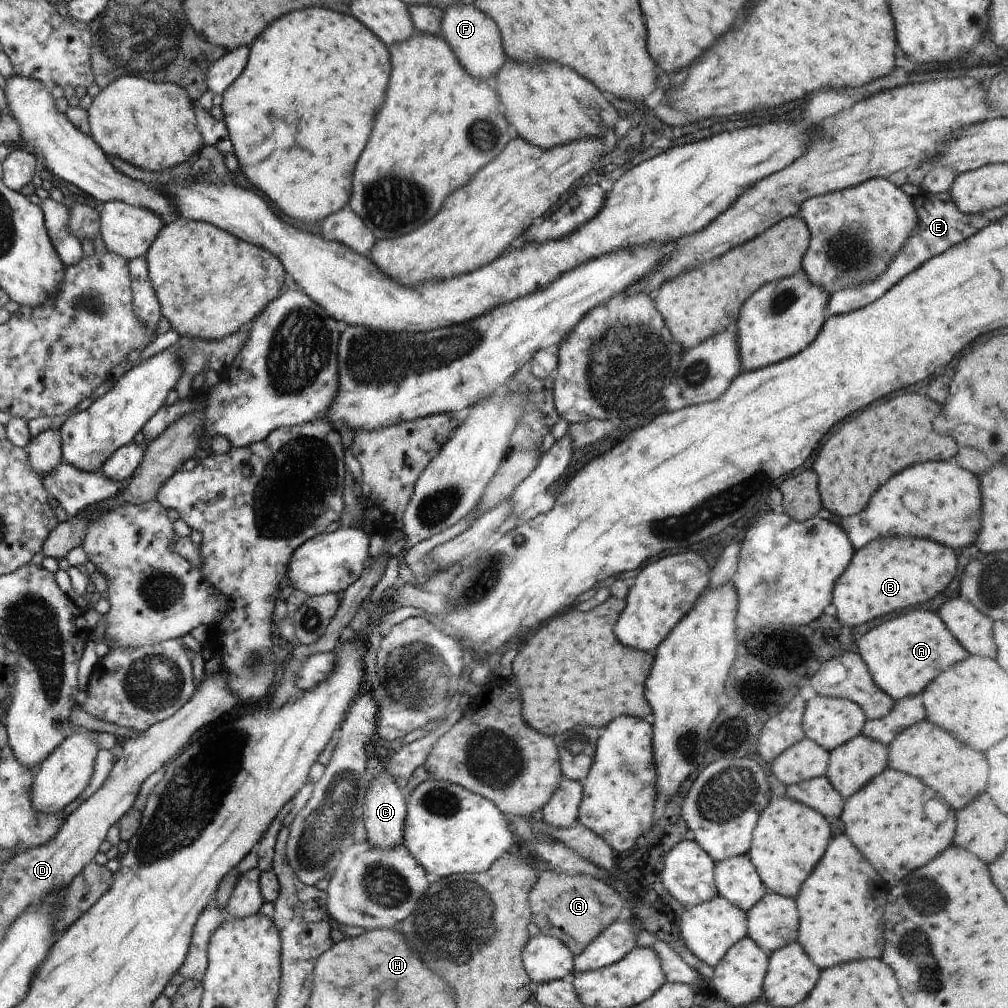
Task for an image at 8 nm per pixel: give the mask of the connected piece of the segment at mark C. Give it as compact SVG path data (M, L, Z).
M386 769L368 783L364 798L363 820L366 828L367 841L372 848L390 850L402 846L404 842L404 824L406 824L407 801L396 781Z

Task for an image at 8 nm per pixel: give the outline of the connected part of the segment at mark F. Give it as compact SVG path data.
M454 4L443 7L442 15L442 37L450 45L456 58L462 63L466 72L476 80L490 80L496 78L500 68L504 66L506 54L503 49L503 42L496 23L478 10L473 4Z

